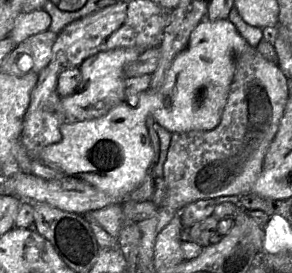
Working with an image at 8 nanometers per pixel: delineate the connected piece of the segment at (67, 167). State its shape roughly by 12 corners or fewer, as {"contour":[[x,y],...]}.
{"contour":[[204,19],[159,90],[64,121],[34,158],[128,199],[153,164],[147,119],[215,128],[253,48]]}

